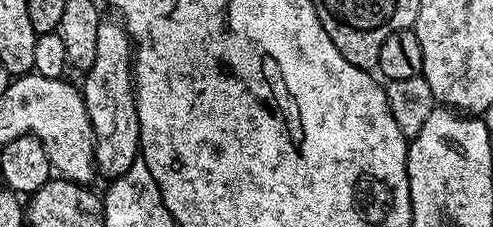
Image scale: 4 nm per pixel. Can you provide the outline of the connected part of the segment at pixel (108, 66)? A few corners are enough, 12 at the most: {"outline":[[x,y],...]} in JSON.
{"outline":[[104,17],[81,81],[95,169],[140,157],[133,43]]}

